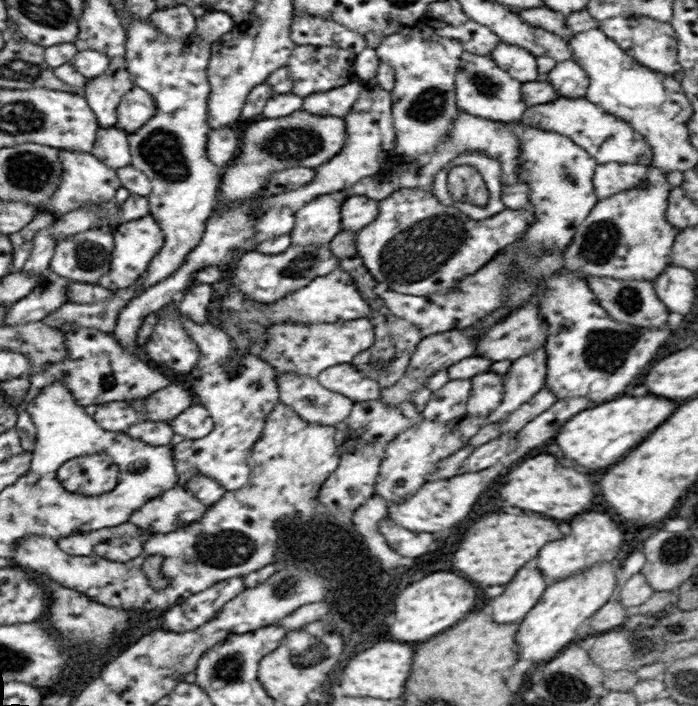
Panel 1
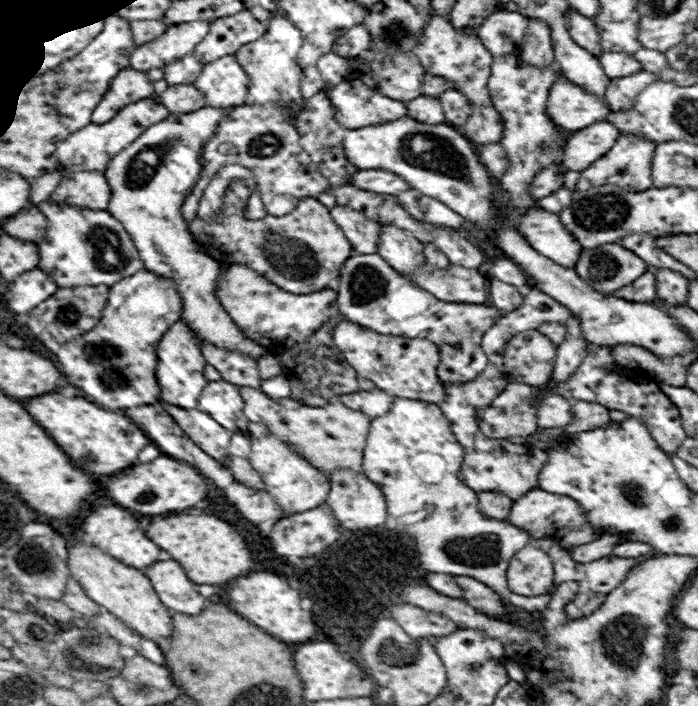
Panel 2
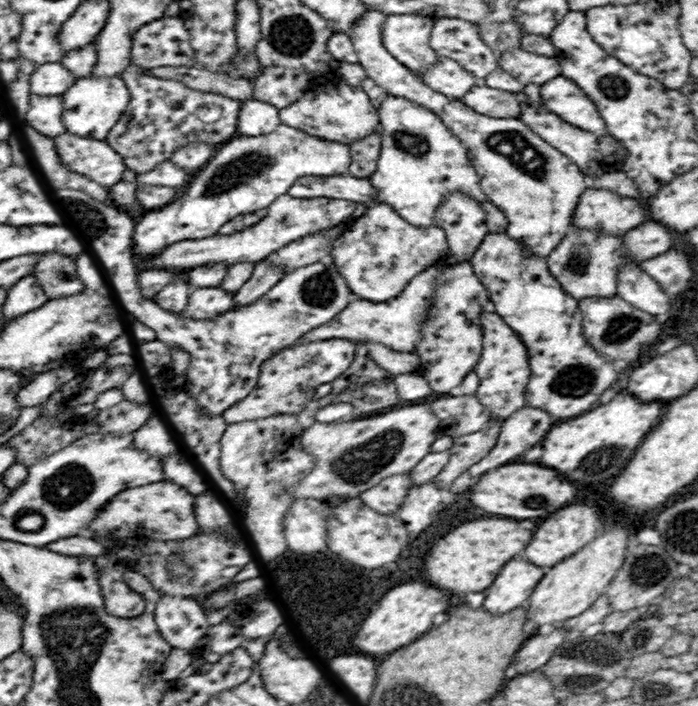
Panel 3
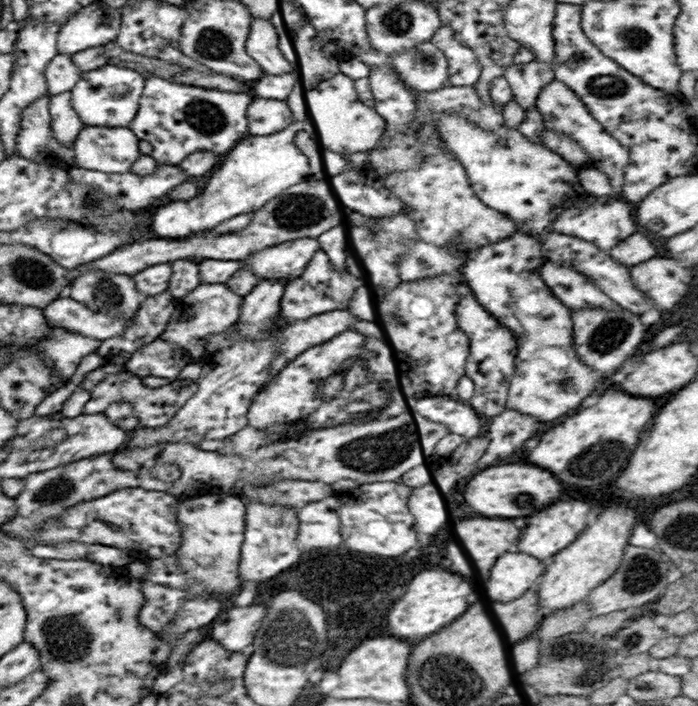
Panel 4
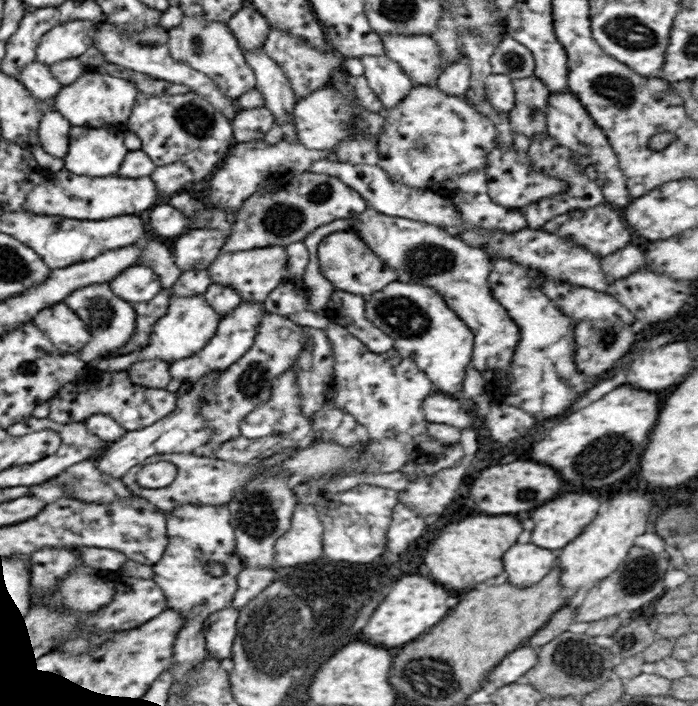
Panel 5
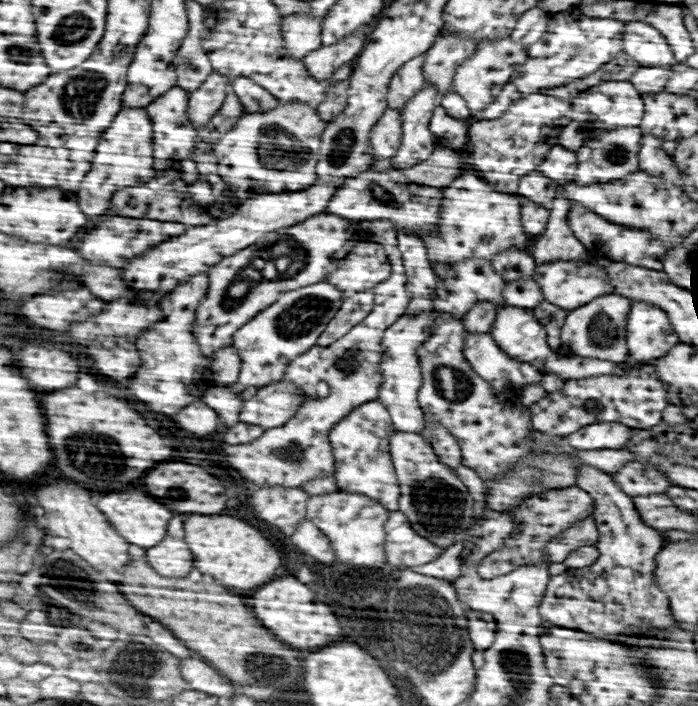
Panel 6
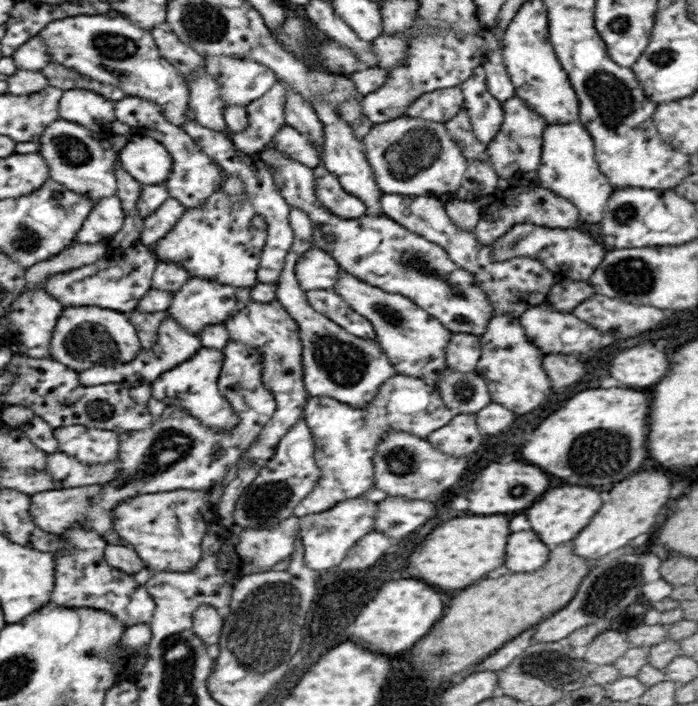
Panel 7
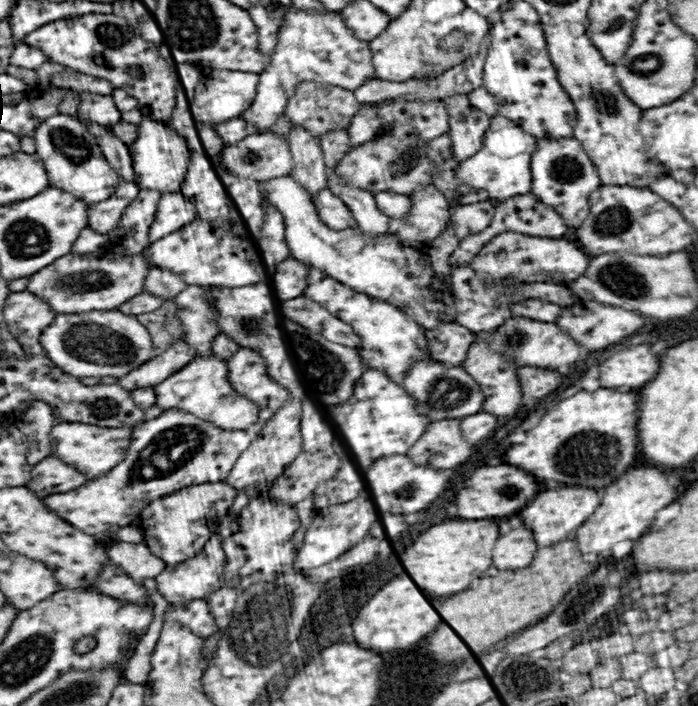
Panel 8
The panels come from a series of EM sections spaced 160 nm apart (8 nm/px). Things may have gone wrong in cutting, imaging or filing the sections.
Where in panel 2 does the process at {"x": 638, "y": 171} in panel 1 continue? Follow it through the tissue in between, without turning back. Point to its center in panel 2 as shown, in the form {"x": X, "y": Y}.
{"x": 89, "y": 189}

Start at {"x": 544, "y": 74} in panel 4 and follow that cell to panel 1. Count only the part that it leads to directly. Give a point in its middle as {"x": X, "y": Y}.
{"x": 506, "y": 24}

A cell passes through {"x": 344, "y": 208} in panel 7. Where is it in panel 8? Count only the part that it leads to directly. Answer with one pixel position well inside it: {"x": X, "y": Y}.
{"x": 334, "y": 214}

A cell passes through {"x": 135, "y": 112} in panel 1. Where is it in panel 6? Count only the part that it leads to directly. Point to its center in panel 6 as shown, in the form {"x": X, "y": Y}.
{"x": 618, "y": 104}

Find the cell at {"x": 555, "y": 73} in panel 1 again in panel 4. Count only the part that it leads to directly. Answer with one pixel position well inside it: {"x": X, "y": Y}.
{"x": 562, "y": 112}

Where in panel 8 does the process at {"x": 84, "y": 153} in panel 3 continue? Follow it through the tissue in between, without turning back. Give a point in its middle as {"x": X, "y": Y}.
{"x": 73, "y": 157}

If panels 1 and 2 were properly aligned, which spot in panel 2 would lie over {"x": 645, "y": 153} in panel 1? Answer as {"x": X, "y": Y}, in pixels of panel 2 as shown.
{"x": 52, "y": 153}

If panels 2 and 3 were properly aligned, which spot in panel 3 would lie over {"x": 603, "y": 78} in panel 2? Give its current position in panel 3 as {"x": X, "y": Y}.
{"x": 77, "y": 88}

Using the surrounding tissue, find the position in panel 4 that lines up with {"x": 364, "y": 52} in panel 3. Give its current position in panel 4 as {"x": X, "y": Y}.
{"x": 363, "y": 51}

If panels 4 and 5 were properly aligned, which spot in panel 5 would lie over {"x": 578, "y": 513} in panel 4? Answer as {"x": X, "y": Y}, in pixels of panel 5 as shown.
{"x": 588, "y": 510}

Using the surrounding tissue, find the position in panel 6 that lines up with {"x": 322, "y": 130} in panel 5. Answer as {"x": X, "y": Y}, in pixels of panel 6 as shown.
{"x": 375, "y": 130}

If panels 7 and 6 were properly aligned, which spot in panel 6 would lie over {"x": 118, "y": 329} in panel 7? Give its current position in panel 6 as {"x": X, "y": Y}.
{"x": 579, "y": 329}

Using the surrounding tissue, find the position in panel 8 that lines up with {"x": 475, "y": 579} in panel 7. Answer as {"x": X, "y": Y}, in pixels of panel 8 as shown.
{"x": 467, "y": 583}

